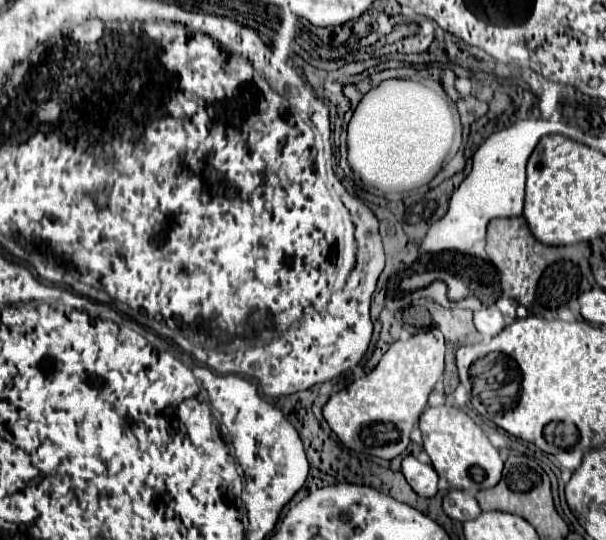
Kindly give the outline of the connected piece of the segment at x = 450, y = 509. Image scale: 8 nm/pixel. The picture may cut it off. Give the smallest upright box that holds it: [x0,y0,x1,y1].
[442,490,480,522]

